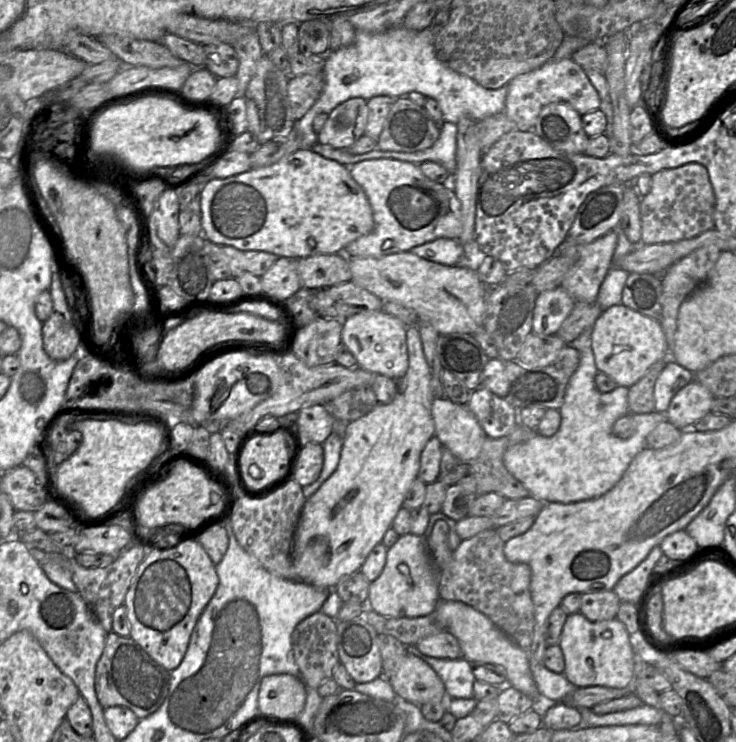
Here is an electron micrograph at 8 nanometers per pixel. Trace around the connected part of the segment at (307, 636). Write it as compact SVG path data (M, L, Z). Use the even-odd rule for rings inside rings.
M320 611L308 616L295 627L291 644L300 678L307 687L317 689L327 679L332 678L333 668L339 662L336 620Z

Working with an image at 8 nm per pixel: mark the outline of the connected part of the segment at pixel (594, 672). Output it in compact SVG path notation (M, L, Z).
M580 612L569 614L563 626L558 645L564 655L565 667L563 674L578 688L589 686L626 688L631 686L634 681L634 654L631 636L624 624L617 618L591 622Z

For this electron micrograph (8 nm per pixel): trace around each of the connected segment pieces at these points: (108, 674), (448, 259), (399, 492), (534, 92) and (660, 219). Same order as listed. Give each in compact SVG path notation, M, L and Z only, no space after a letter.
M115 632L107 633L105 647L96 665L95 691L103 709L123 706L132 710L141 720L155 712L169 692L170 672L153 660L130 636L123 637Z
M438 238L413 247L410 252L418 257L446 266L456 266L464 257L464 249L459 240Z
M407 327L406 340L409 366L402 378L394 379L397 384L394 399L388 404L378 403L368 414L346 425L336 470L302 509L293 536L292 563L297 579L318 589L335 589L344 576L360 571L371 550L381 543L391 527L406 493L418 477L421 452L435 436L431 406L436 393L417 327Z
M571 58L550 59L540 67L514 77L506 87L507 95L503 112L516 124L519 131L532 130L542 108L550 103L566 102L581 116L599 109L601 104L601 98L589 81L585 70Z
M699 163L664 169L651 176L651 189L640 199L640 244L690 239L714 228L716 198L707 169Z

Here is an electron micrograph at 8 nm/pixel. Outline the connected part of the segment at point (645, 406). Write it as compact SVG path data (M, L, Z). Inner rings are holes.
M663 359L654 363L639 381L628 388L630 413L644 414L655 411L654 385L666 362L667 359Z

